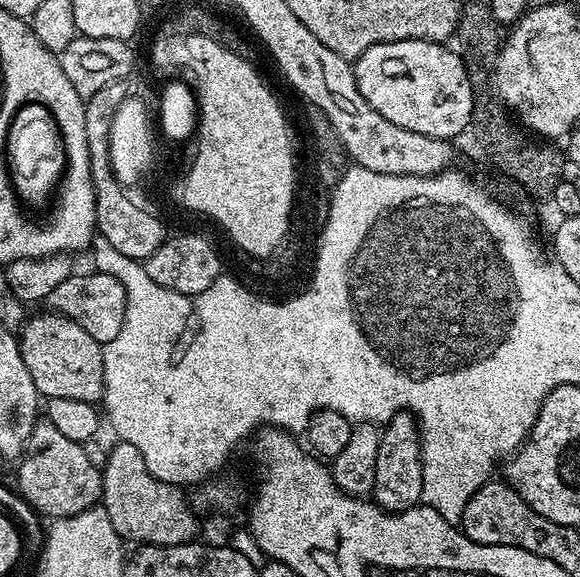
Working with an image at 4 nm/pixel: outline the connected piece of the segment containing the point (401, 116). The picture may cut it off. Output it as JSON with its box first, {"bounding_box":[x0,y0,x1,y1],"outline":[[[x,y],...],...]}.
{"bounding_box":[353,40,475,141],"outline":[[[402,40],[369,46],[365,54],[353,61],[361,98],[365,98],[381,118],[389,118],[389,122],[401,126],[401,130],[454,141],[466,128],[468,131],[475,95],[464,57],[447,47],[451,46],[432,40]]]}

